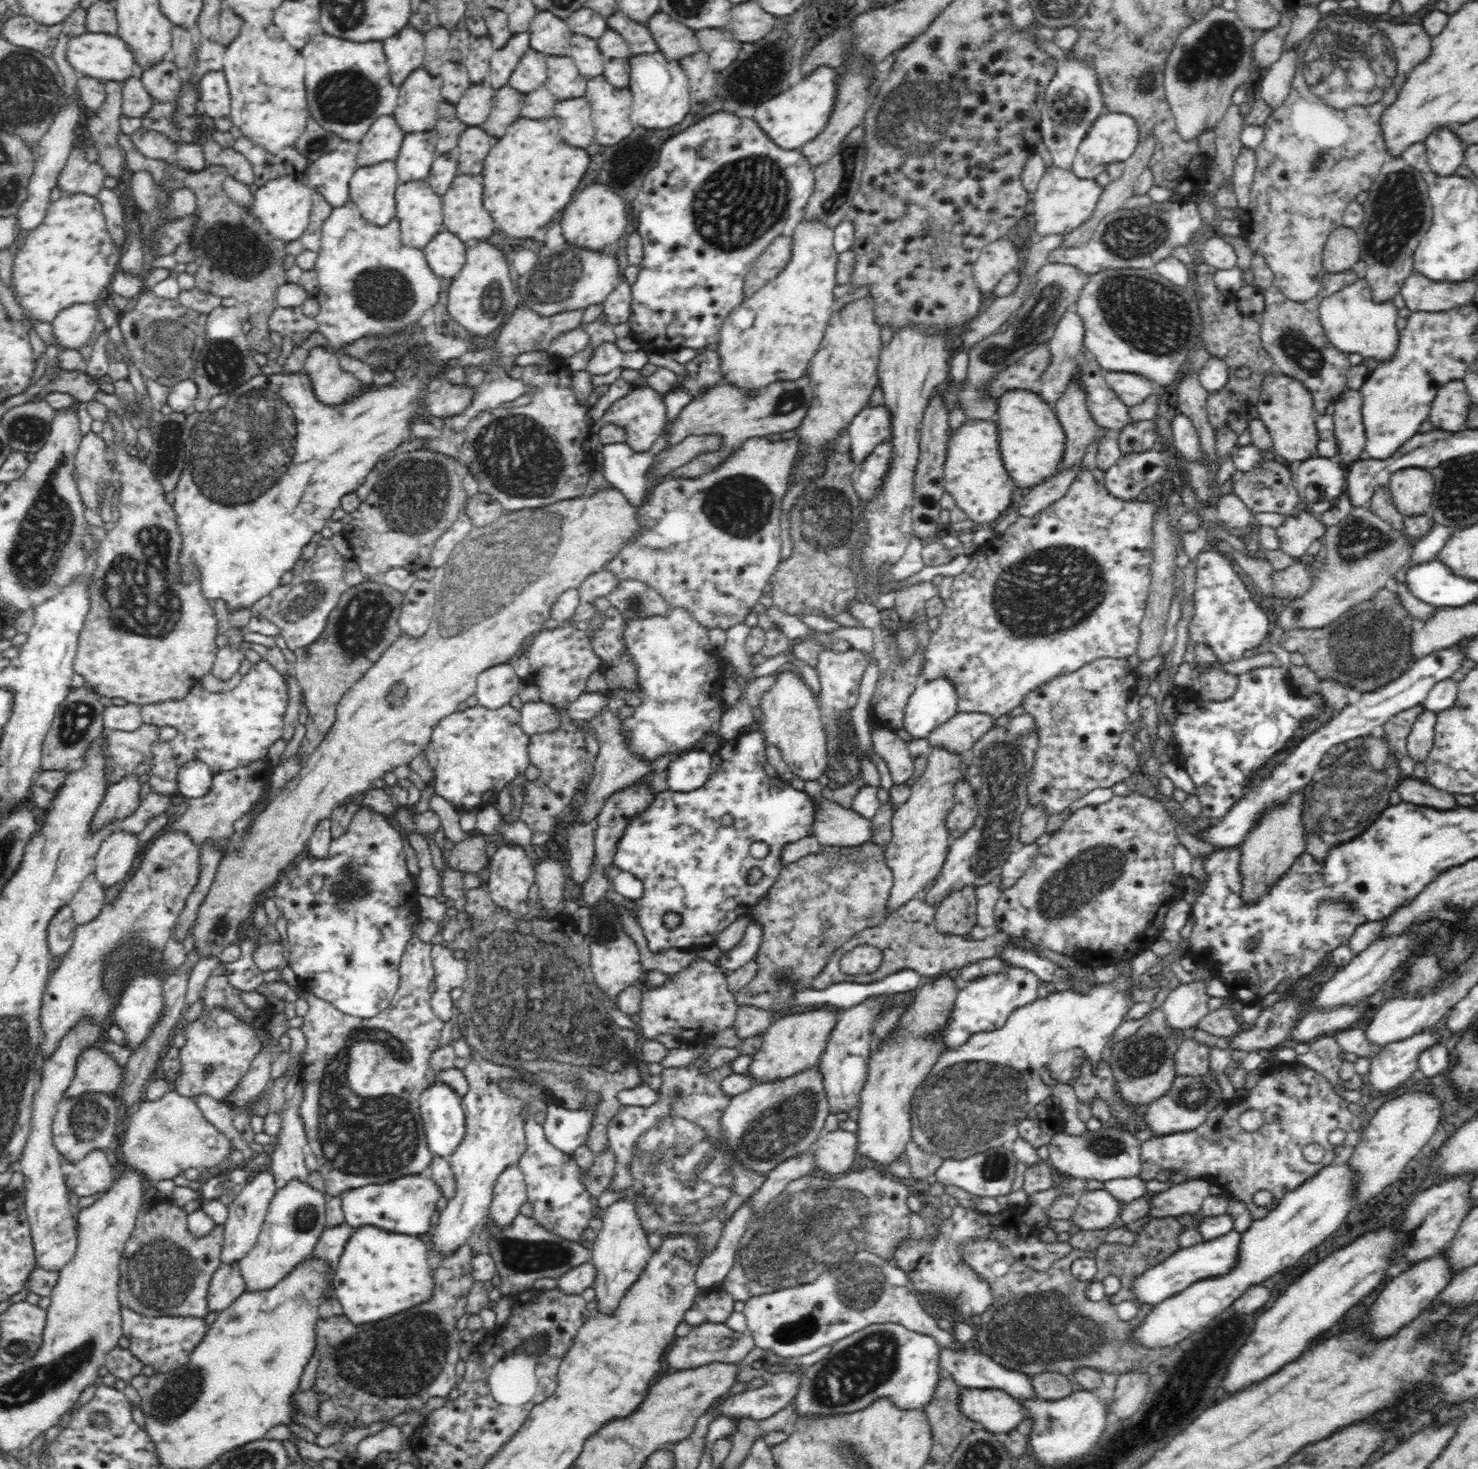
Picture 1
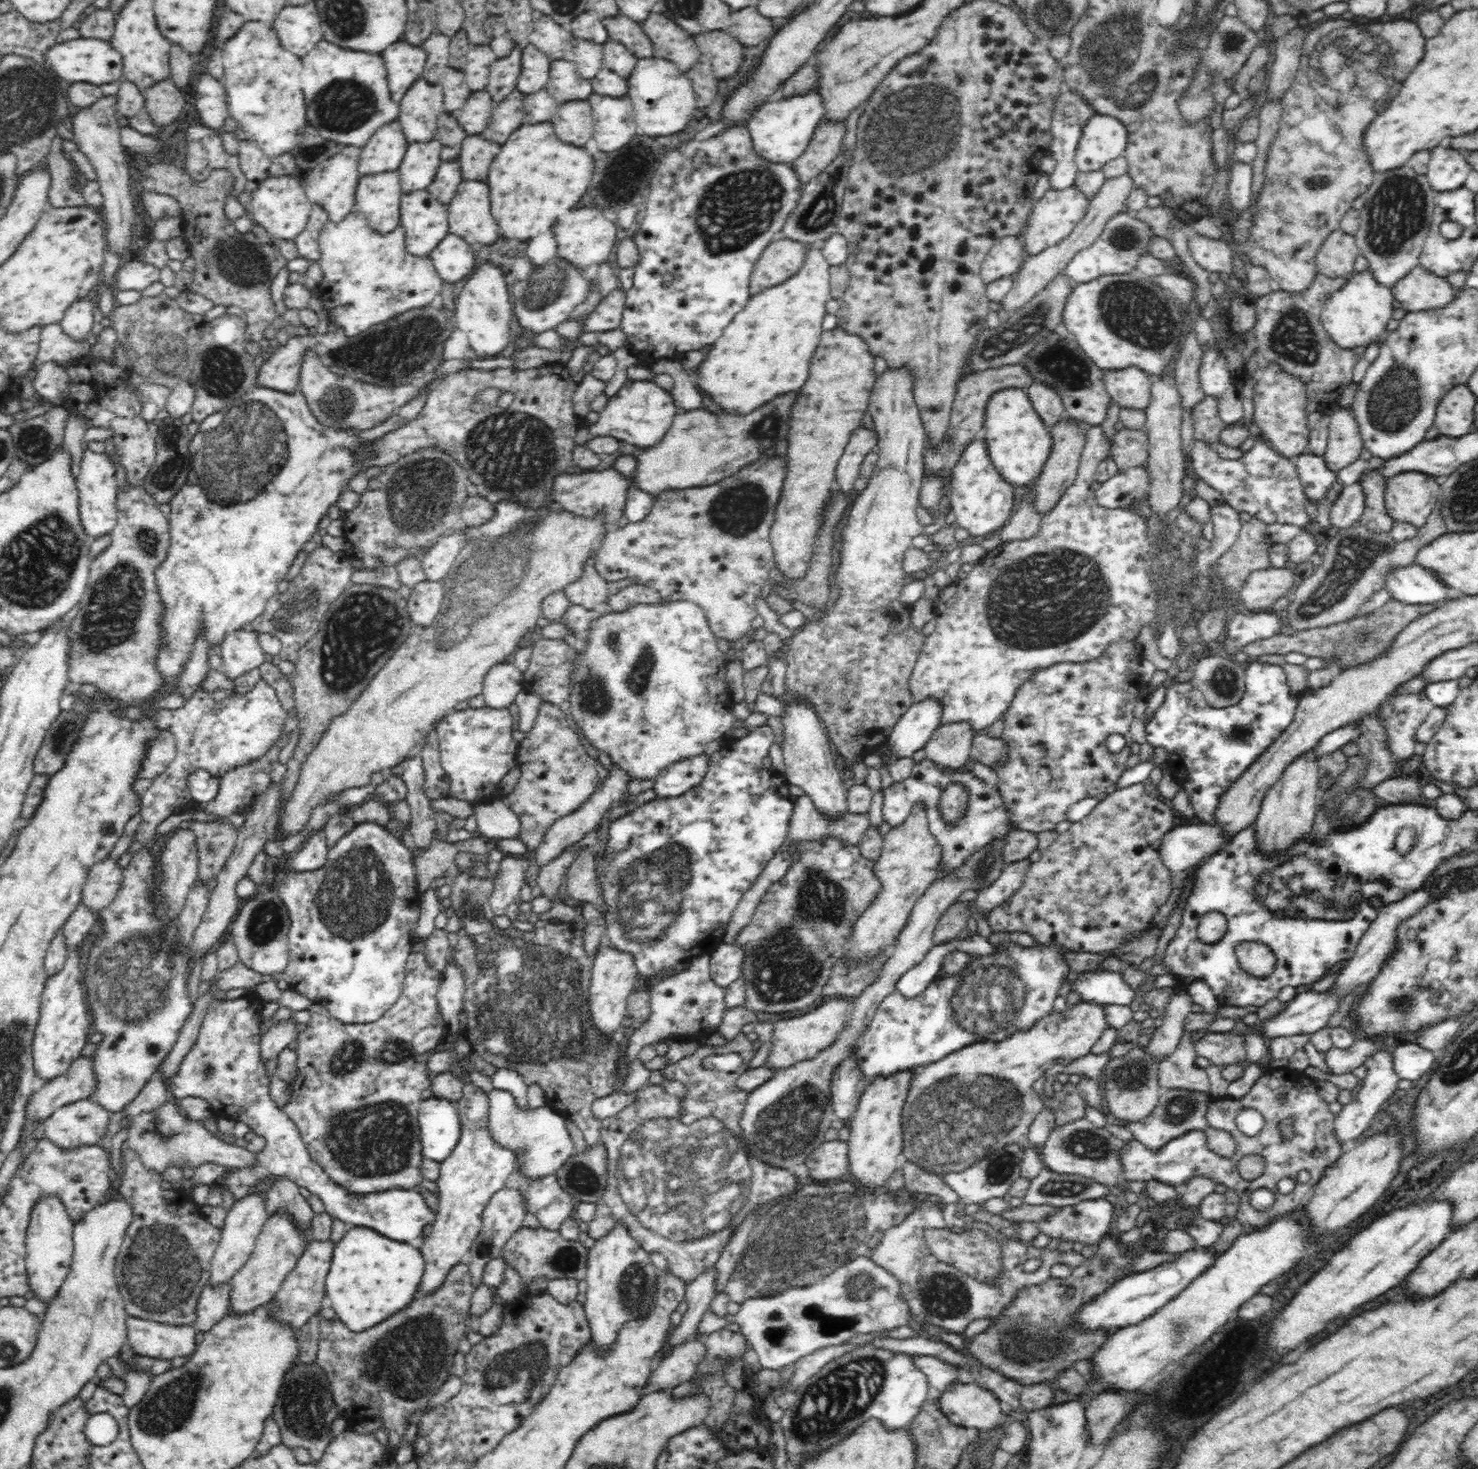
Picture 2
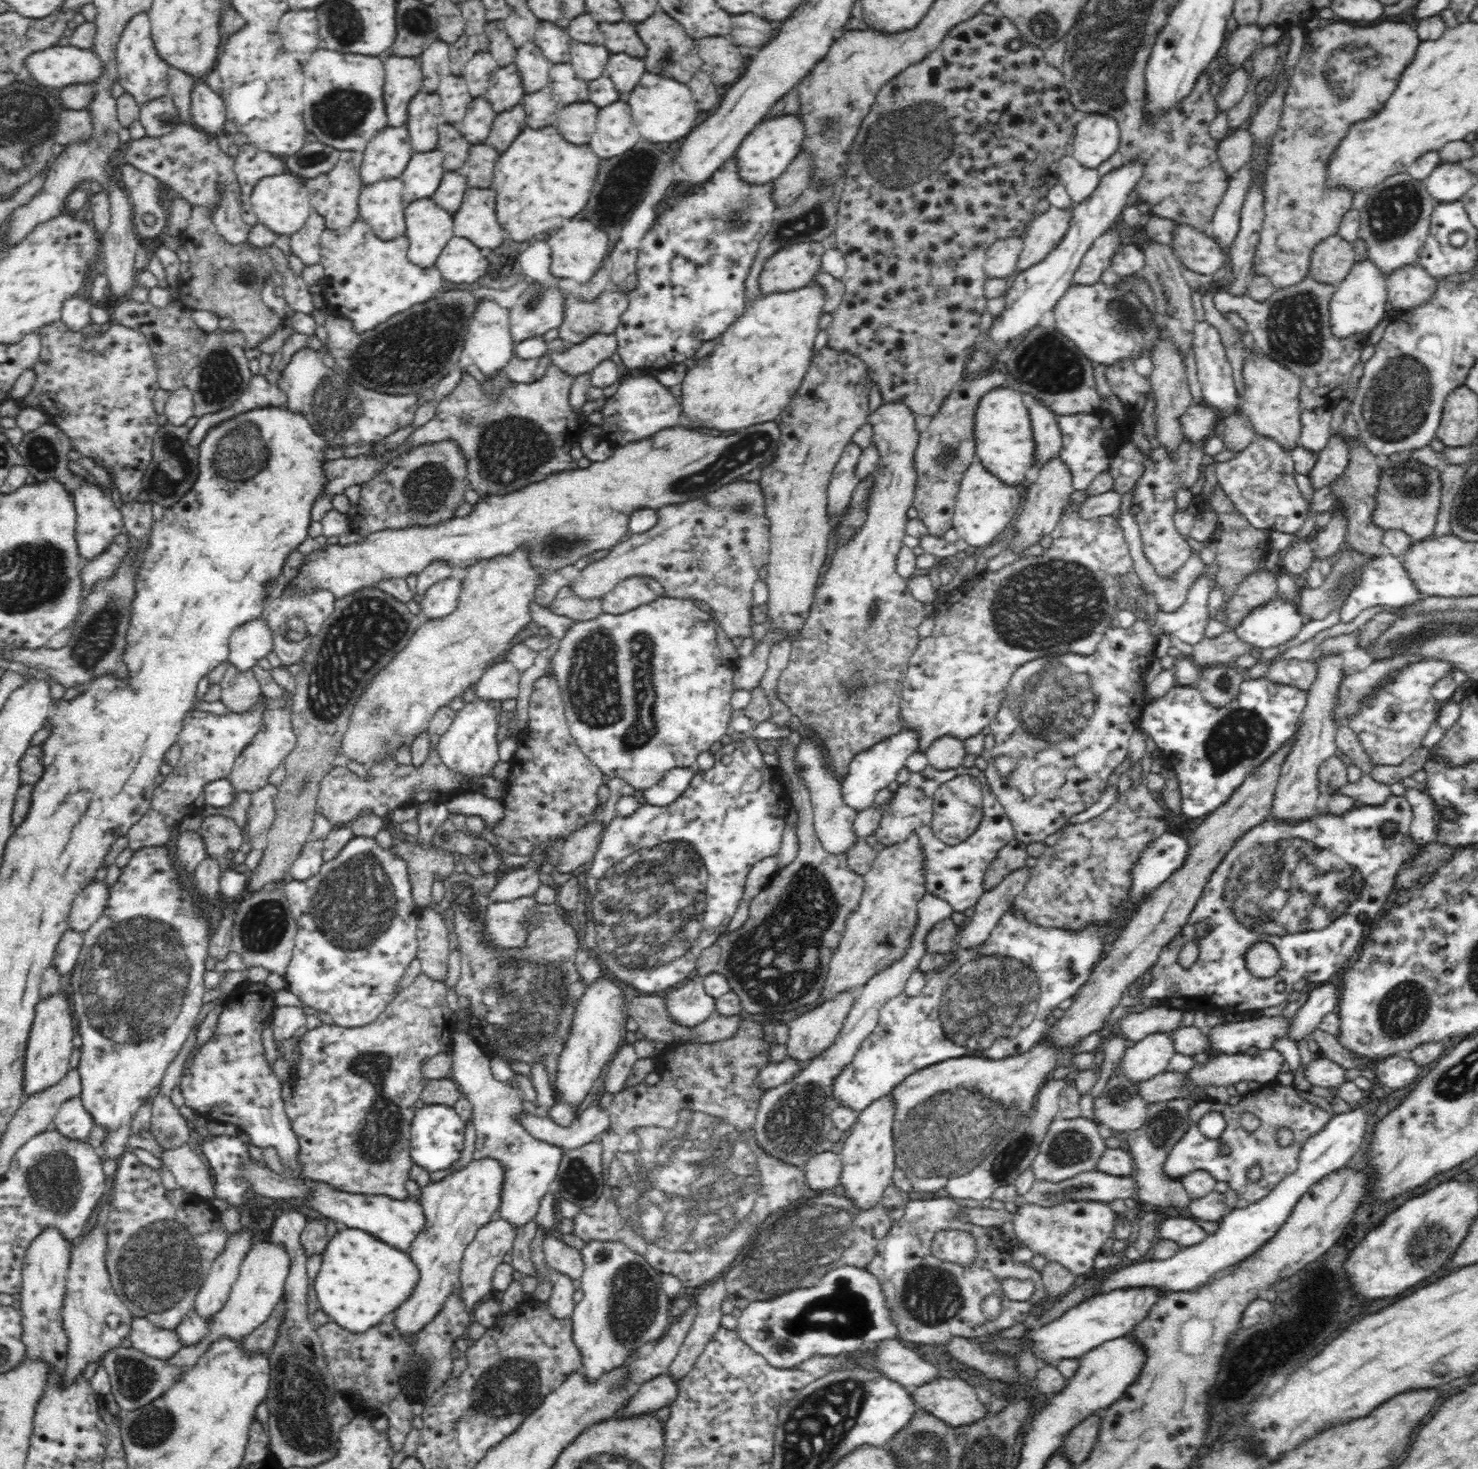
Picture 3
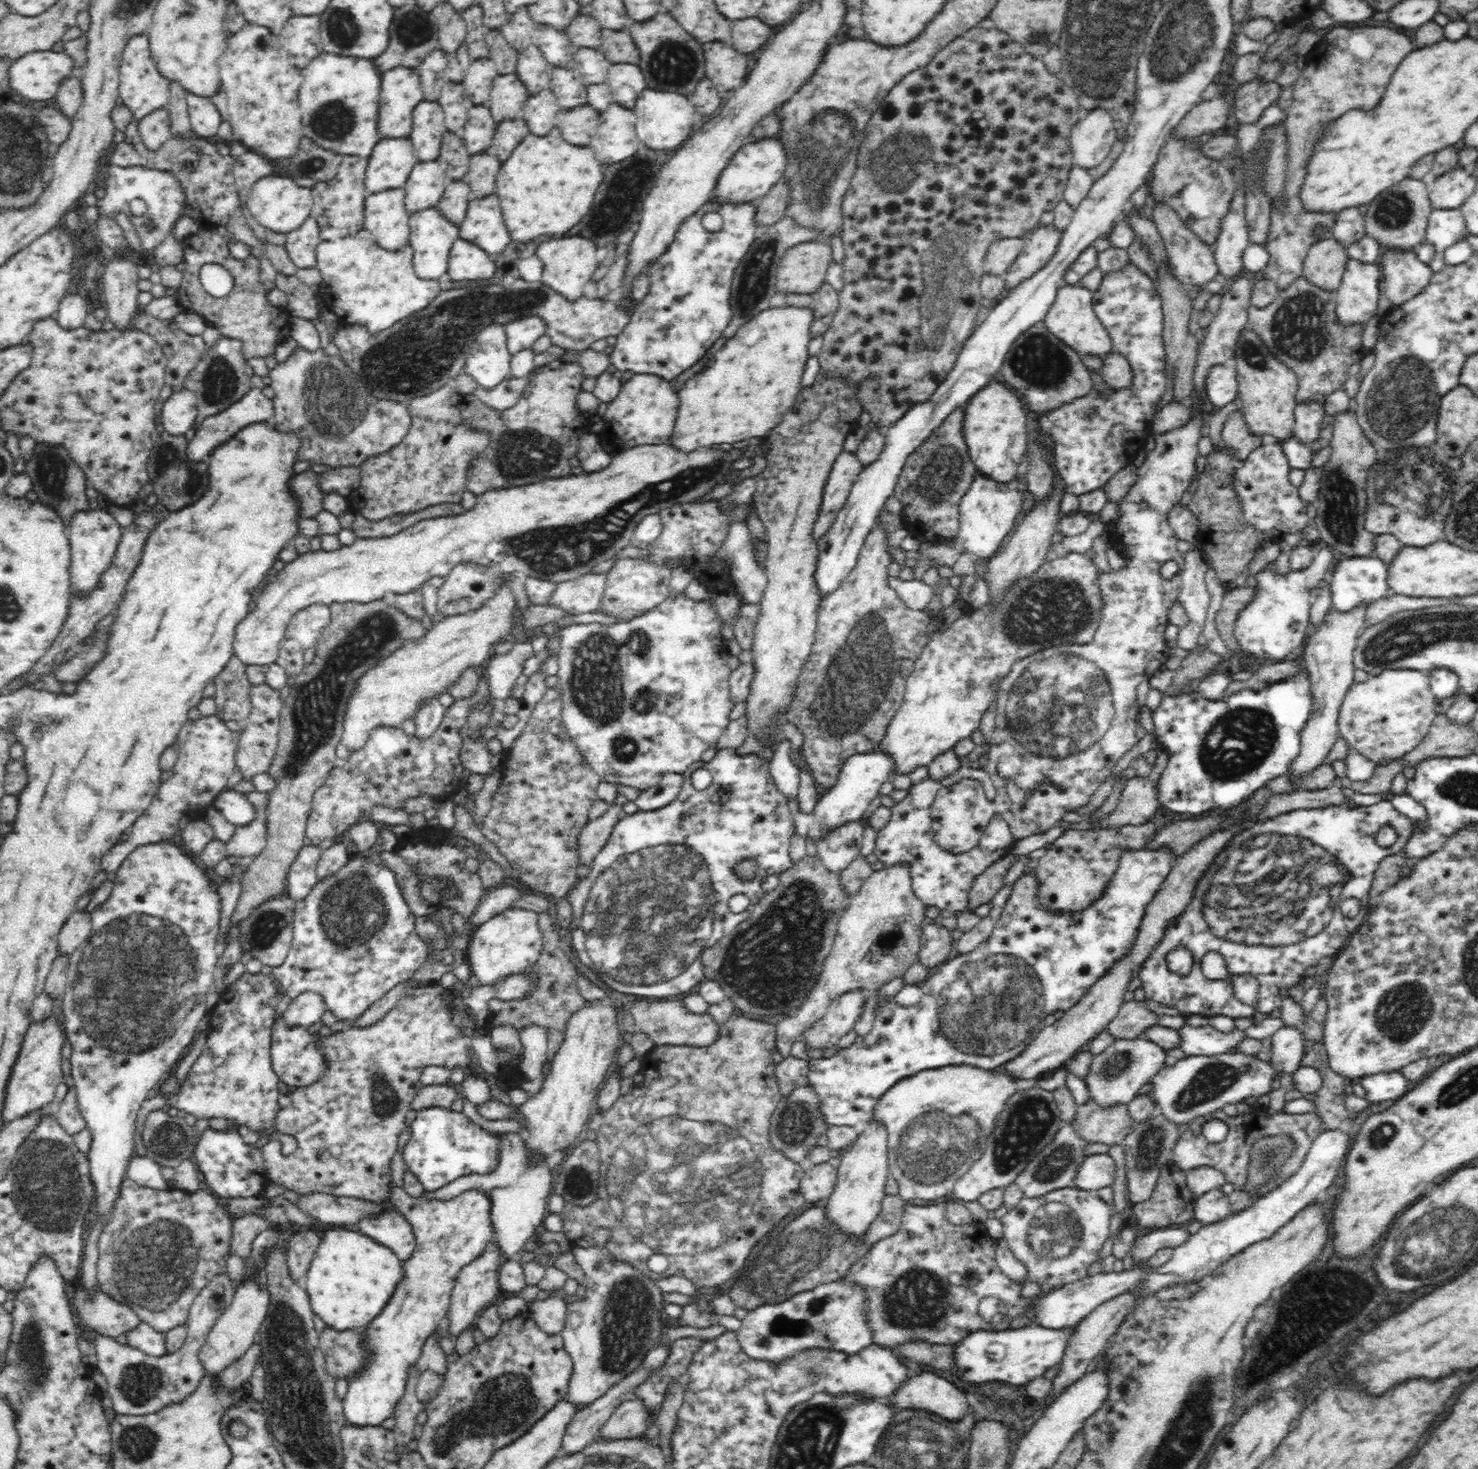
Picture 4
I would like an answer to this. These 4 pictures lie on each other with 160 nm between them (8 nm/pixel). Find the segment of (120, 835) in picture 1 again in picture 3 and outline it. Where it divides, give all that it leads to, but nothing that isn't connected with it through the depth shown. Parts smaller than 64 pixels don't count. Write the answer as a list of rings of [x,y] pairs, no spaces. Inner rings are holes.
[[[94,882],[84,888],[80,896],[76,896],[70,910],[68,929],[81,936],[88,932],[87,930],[98,921],[106,909],[108,892],[109,888],[102,882]]]

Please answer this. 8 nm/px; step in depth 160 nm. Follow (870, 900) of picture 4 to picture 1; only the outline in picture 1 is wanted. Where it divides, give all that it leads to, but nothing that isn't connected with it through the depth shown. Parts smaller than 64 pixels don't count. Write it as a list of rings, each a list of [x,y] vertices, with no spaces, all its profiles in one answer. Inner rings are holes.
[[[942,747],[929,752],[926,772],[912,786],[912,796],[894,812],[890,824],[892,838],[885,845],[886,863],[893,872],[893,886],[887,900],[887,917],[930,887],[941,872],[949,854],[950,834],[946,831],[946,814],[954,806],[954,786],[964,778],[964,756],[956,756]]]

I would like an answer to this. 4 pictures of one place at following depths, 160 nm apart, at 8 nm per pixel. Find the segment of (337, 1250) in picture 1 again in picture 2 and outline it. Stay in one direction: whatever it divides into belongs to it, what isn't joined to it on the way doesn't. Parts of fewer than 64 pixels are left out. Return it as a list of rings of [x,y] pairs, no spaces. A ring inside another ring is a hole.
[[[312,1240],[298,1259],[297,1265],[292,1272],[288,1273],[286,1280],[282,1283],[280,1290],[275,1294],[272,1304],[270,1304],[270,1313],[274,1319],[282,1325],[290,1326],[290,1329],[297,1330],[303,1324],[308,1322],[312,1314],[316,1314],[324,1306],[324,1280],[330,1268],[332,1260],[333,1244],[330,1241]]]

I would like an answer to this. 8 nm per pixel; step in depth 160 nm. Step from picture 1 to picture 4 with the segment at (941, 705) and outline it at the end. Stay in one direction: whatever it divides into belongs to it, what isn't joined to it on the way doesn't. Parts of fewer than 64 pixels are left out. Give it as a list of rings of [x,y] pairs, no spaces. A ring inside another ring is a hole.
[[[870,751],[869,753],[854,754],[851,756],[840,770],[838,780],[825,793],[818,797],[813,811],[804,813],[799,809],[796,801],[789,801],[789,807],[795,822],[795,832],[806,842],[817,844],[830,830],[834,830],[840,825],[845,825],[850,821],[860,821],[864,812],[868,810],[868,804],[878,796],[878,790],[884,782],[888,781],[892,774],[892,757],[880,751]]]

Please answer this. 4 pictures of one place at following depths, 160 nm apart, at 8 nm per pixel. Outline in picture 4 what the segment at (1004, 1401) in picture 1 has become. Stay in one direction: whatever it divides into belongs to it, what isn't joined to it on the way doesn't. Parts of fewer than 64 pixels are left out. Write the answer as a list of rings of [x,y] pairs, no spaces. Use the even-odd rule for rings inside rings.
[[[922,1372],[903,1383],[890,1403],[901,1409],[927,1410],[943,1420],[960,1421],[968,1414],[966,1394],[948,1380],[930,1372]]]

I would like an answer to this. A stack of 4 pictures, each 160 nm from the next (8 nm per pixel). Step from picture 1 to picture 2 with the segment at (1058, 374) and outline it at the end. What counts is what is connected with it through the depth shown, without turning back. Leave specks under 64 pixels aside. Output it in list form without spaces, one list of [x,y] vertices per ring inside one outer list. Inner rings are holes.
[[[1033,382],[1030,385],[1028,396],[1034,411],[1041,416],[1047,430],[1051,431],[1055,424],[1068,418],[1060,396],[1054,391],[1045,390],[1044,384]]]

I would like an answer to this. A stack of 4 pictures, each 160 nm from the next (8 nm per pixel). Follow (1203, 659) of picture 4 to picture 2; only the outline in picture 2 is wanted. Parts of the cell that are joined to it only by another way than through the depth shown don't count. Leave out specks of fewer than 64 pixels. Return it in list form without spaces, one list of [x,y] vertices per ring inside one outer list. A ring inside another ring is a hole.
[[[1391,598],[1373,614],[1362,617],[1361,619],[1352,618],[1349,621],[1330,624],[1330,626],[1322,626],[1322,628],[1298,631],[1292,636],[1280,633],[1264,640],[1250,642],[1246,646],[1240,646],[1235,652],[1242,652],[1253,660],[1262,654],[1286,655],[1289,652],[1300,652],[1300,654],[1306,654],[1306,656],[1328,658],[1330,656],[1330,650],[1336,650],[1336,658],[1338,656],[1346,656],[1348,664],[1352,664],[1352,662],[1358,664],[1360,662],[1362,665],[1362,662],[1374,661],[1374,658],[1377,658],[1378,654],[1386,653],[1386,648],[1392,643],[1392,638],[1395,638],[1406,625],[1409,625],[1413,620],[1420,618],[1422,615],[1436,610],[1446,601],[1442,600],[1434,604],[1407,605],[1398,601],[1398,599]]]

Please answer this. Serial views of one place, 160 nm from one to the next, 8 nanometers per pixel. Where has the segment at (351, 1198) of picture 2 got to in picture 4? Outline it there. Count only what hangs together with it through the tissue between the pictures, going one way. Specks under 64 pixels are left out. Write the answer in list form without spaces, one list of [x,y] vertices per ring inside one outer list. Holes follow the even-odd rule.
[[[244,972],[236,981],[234,981],[229,987],[224,990],[222,994],[222,1003],[217,1005],[210,1013],[210,1025],[209,1025],[209,1034],[206,1038],[205,1046],[198,1056],[195,1063],[191,1066],[184,1082],[182,1082],[181,1087],[179,1088],[176,1094],[172,1094],[170,1098],[167,1100],[166,1104],[170,1106],[171,1112],[174,1113],[177,1110],[182,1110],[182,1112],[186,1112],[188,1114],[192,1114],[196,1118],[225,1118],[229,1121],[235,1122],[238,1125],[246,1125],[249,1126],[250,1129],[261,1130],[262,1135],[266,1134],[266,1136],[272,1136],[272,1134],[276,1134],[277,1132],[273,1130],[274,1118],[276,1118],[276,1114],[280,1107],[278,1107],[278,1075],[274,1072],[274,1069],[271,1065],[271,1029],[273,1028],[273,1023],[276,1018],[276,1009],[277,1005],[280,1002],[280,991],[274,988],[272,982],[270,982],[270,975],[264,975],[263,973],[255,973],[251,974],[250,972]],[[388,1203],[388,1210],[382,1210],[377,1217],[362,1218],[358,1222],[360,1232],[373,1238],[386,1248],[392,1248],[398,1259],[405,1262],[411,1257],[416,1246],[416,1237],[410,1222],[398,1213],[396,1207]]]

